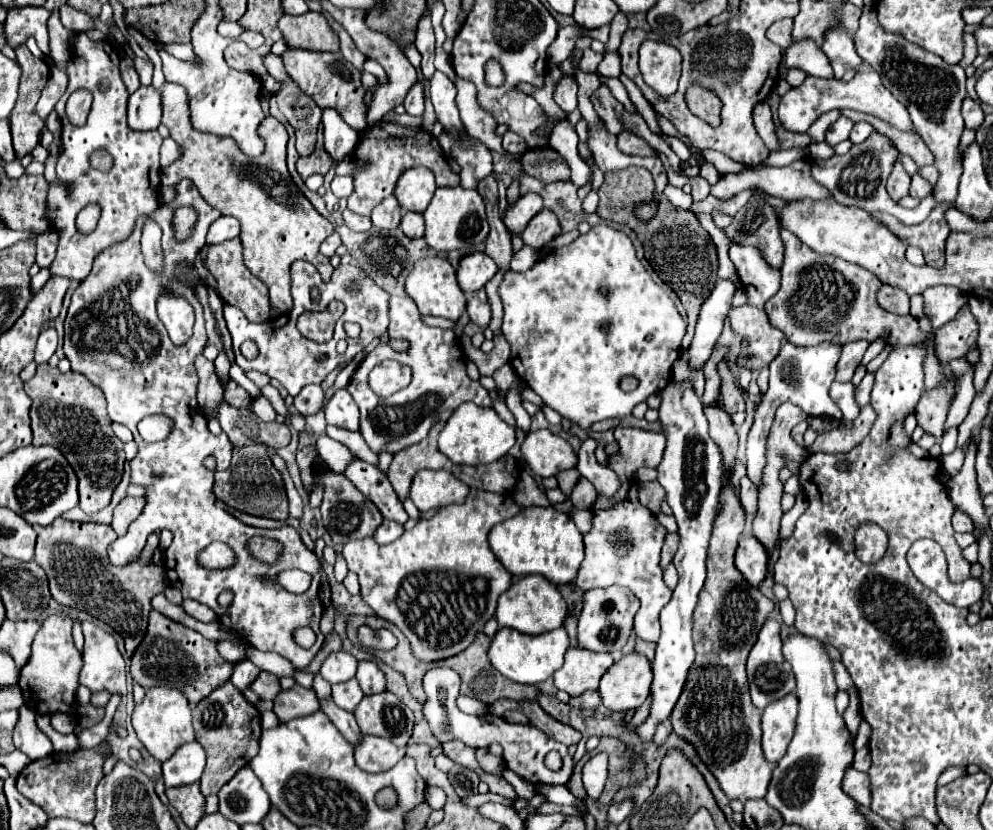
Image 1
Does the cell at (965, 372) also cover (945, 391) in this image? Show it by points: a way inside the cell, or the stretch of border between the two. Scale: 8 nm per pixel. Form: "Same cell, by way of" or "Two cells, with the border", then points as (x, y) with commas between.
Two cells, with the border (944, 430), (949, 409), (955, 400), (955, 395), (960, 385), (958, 374), (956, 372), (949, 372)

